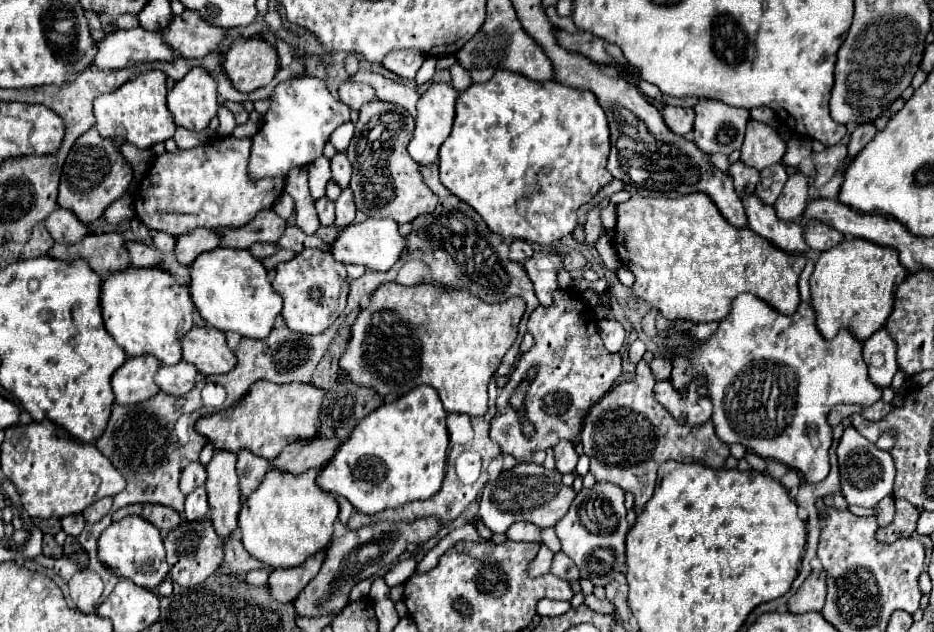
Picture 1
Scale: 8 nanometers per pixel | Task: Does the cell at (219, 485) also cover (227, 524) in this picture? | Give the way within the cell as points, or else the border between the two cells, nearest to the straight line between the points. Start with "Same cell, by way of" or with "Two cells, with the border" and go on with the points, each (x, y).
Same cell, by way of (228, 520)

